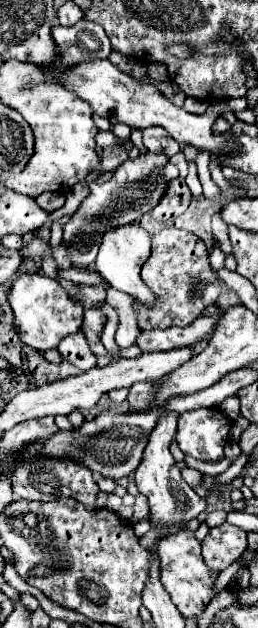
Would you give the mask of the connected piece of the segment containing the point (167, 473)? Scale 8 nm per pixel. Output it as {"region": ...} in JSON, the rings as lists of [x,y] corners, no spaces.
{"region":[[[163,413],[163,417],[159,417],[155,429],[151,431],[149,443],[147,443],[147,447],[143,451],[143,461],[135,469],[137,489],[147,497],[149,509],[151,509],[149,519],[157,527],[165,527],[171,521],[191,521],[207,507],[207,501],[203,497],[199,497],[183,481],[181,471],[175,465],[175,459],[173,459],[173,455],[169,451],[169,445],[173,443],[173,437],[177,433],[177,419],[179,419],[179,413]]]}

